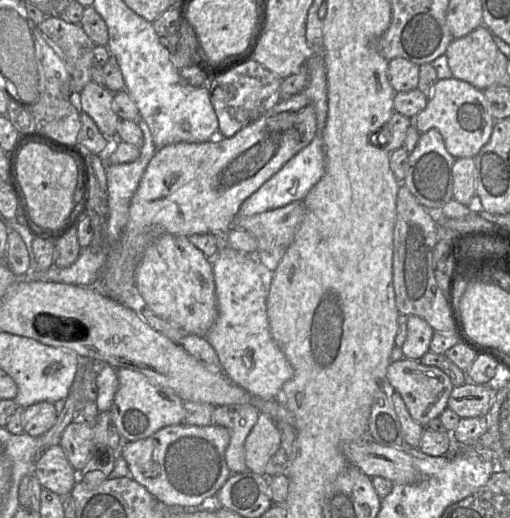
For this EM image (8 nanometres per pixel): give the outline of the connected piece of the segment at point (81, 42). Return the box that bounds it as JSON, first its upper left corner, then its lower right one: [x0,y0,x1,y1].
[38,16,96,93]

